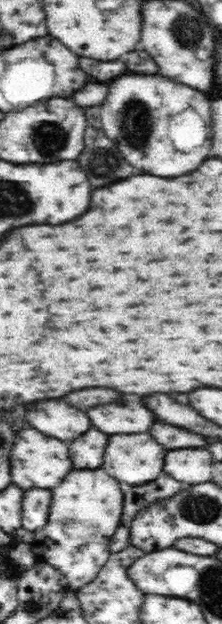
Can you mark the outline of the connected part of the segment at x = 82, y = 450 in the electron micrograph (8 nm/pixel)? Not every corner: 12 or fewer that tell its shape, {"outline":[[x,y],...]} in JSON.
{"outline":[[88,429],[70,443],[78,469],[102,465],[110,435]]}

